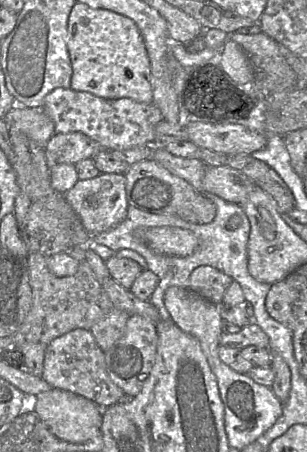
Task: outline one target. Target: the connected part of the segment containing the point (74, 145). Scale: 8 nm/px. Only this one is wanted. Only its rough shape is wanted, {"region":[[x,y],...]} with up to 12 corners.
{"region":[[81,132],[55,134],[44,147],[49,167],[75,165],[101,150]]}

